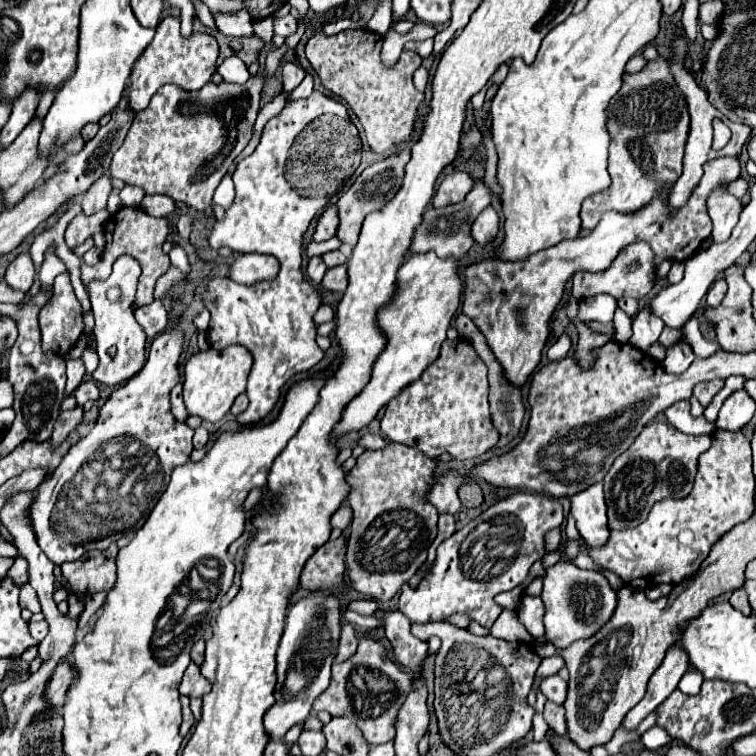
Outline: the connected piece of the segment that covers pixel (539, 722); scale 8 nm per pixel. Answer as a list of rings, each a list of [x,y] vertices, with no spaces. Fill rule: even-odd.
[[[538,692],[538,702],[536,702],[534,709],[536,714],[533,718],[533,739],[539,742],[545,738],[546,731],[548,730],[548,724],[543,718],[544,705],[546,704],[546,696],[542,692]]]

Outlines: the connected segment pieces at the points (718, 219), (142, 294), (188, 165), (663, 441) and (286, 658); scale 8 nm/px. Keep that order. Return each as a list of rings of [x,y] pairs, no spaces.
[[[720,184],[708,196],[706,206],[708,206],[708,216],[714,222],[712,240],[714,242],[728,240],[732,228],[738,222],[738,216],[740,216],[740,210],[742,210],[742,202],[728,192],[728,184]]]
[[[122,208],[118,214],[112,216],[112,220],[114,220],[114,226],[106,230],[106,248],[102,252],[100,262],[94,264],[94,266],[82,264],[82,282],[84,282],[84,286],[88,286],[90,280],[108,278],[116,258],[128,254],[128,256],[136,258],[142,266],[142,274],[140,274],[140,282],[138,282],[138,294],[136,294],[136,302],[138,302],[136,306],[150,304],[154,300],[152,292],[154,292],[156,280],[170,268],[170,258],[162,252],[162,244],[168,236],[168,222],[166,222],[166,218],[150,216],[140,208]]]
[[[250,76],[246,84],[208,82],[196,92],[180,90],[174,84],[162,86],[152,96],[148,108],[136,112],[122,148],[112,158],[112,176],[126,184],[140,186],[146,194],[186,200],[188,206],[214,218],[210,206],[212,194],[234,158],[252,138],[262,84],[264,78]]]
[[[666,422],[648,424],[634,444],[622,452],[612,468],[606,474],[604,494],[608,504],[608,524],[612,530],[636,528],[648,518],[648,512],[654,502],[662,498],[684,498],[690,494],[698,456],[708,450],[710,436],[690,436],[678,432]]]
[[[316,590],[298,600],[286,618],[286,628],[278,648],[278,684],[276,684],[276,704],[266,712],[264,726],[272,740],[282,740],[284,734],[308,718],[310,706],[320,692],[330,684],[330,666],[336,658],[336,646],[340,640],[340,618],[342,604],[336,590]]]

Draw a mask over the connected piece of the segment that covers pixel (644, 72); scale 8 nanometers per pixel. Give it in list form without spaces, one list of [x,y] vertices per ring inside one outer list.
[[[666,58],[648,62],[638,74],[626,74],[622,92],[612,102],[612,184],[582,202],[580,218],[584,230],[594,230],[606,210],[632,212],[646,206],[664,182],[676,182],[682,174],[684,146],[690,130],[686,98],[674,82]]]

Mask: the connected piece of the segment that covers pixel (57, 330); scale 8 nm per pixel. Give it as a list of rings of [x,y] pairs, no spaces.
[[[60,274],[54,280],[54,294],[40,310],[42,348],[64,356],[84,332],[82,306],[70,284],[70,274]]]

